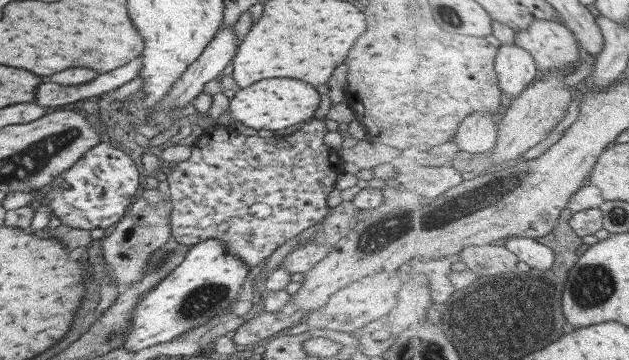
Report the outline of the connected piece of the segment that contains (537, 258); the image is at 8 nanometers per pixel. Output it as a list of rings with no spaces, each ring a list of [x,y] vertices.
[[[509,236],[503,246],[530,268],[544,270],[554,265],[554,251],[534,238]]]

